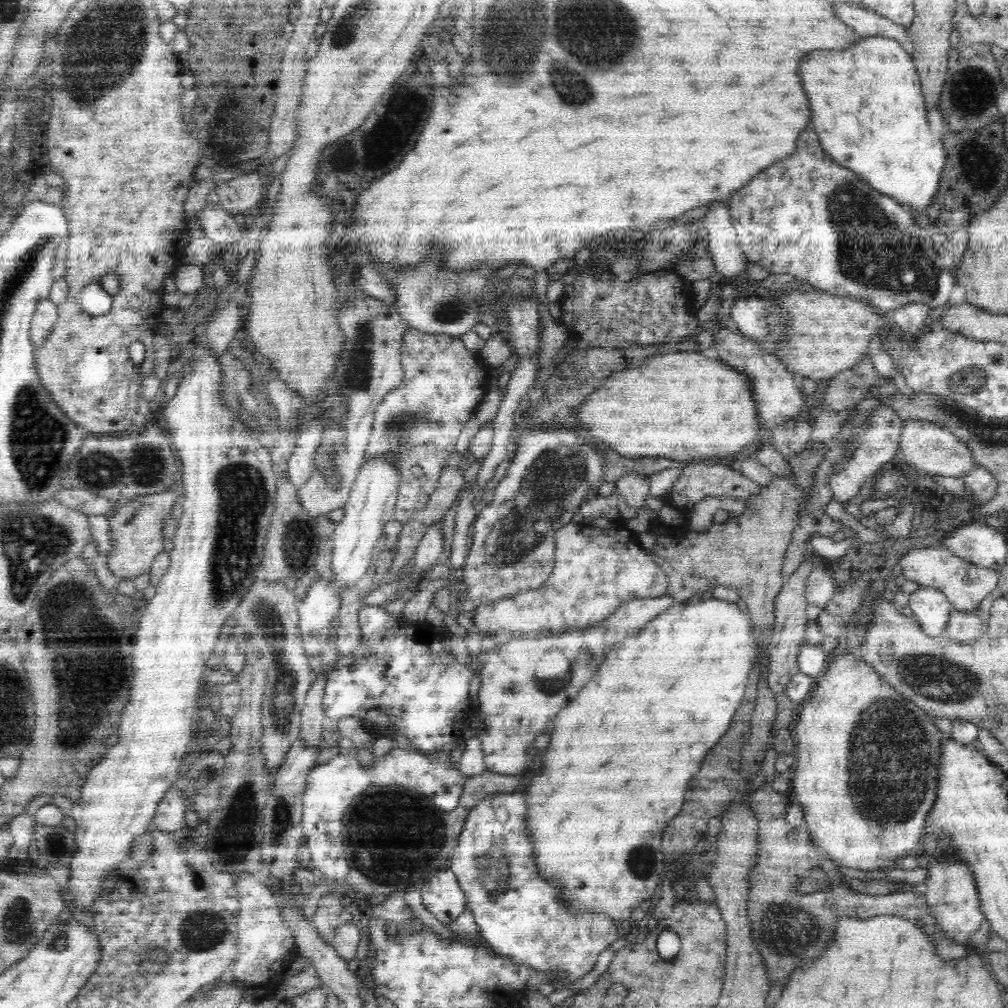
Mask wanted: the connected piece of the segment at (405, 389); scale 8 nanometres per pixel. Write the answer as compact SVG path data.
M410 327L403 336L401 365L404 375L402 382L384 396L376 409L365 460L386 455L392 464L398 464L396 468L401 479L394 519L406 526L408 520L412 520L414 512L426 506L426 502L430 500L430 494L434 492L436 482L445 470L446 460L457 452L456 441L460 430L466 426L470 416L475 414L476 407L480 405L491 386L486 383L490 369L482 363L479 354L466 348L460 337L428 334Z

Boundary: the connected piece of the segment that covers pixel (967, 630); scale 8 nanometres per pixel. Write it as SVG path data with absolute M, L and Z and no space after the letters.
M955 608L950 610L950 620L946 626L946 636L955 640L956 643L964 645L971 641L977 640L980 636L988 633L986 625L978 616L978 611L974 612L958 612Z

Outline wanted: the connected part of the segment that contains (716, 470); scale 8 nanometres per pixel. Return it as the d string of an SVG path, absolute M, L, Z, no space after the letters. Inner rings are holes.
M703 461L688 462L681 470L681 475L676 479L671 489L676 510L692 508L694 504L710 496L730 497L740 501L746 501L752 494L758 494L761 486L742 475L741 471L734 471L730 465L706 465Z

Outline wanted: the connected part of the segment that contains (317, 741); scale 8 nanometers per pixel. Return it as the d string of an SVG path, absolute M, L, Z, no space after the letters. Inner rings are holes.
M326 672L315 674L314 684L308 691L306 706L302 710L302 722L297 736L297 740L303 740L306 746L315 746L321 750L325 748L322 731L328 727L328 719L322 702L328 675Z

